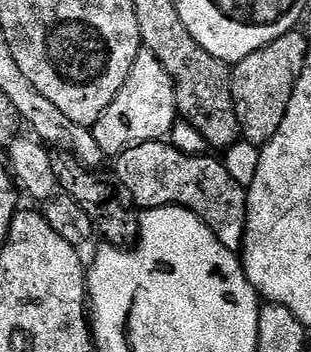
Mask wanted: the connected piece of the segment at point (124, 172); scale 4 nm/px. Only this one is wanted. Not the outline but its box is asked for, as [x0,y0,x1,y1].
[114,141,247,252]

